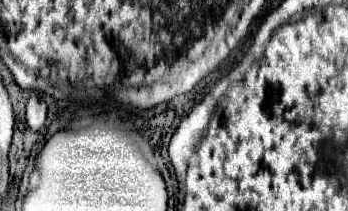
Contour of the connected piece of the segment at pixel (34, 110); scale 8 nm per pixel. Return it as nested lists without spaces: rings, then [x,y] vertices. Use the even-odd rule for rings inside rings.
[[[32,93],[32,97],[28,99],[26,121],[28,121],[32,131],[40,131],[44,127],[44,121],[46,121],[46,103],[36,93]]]

